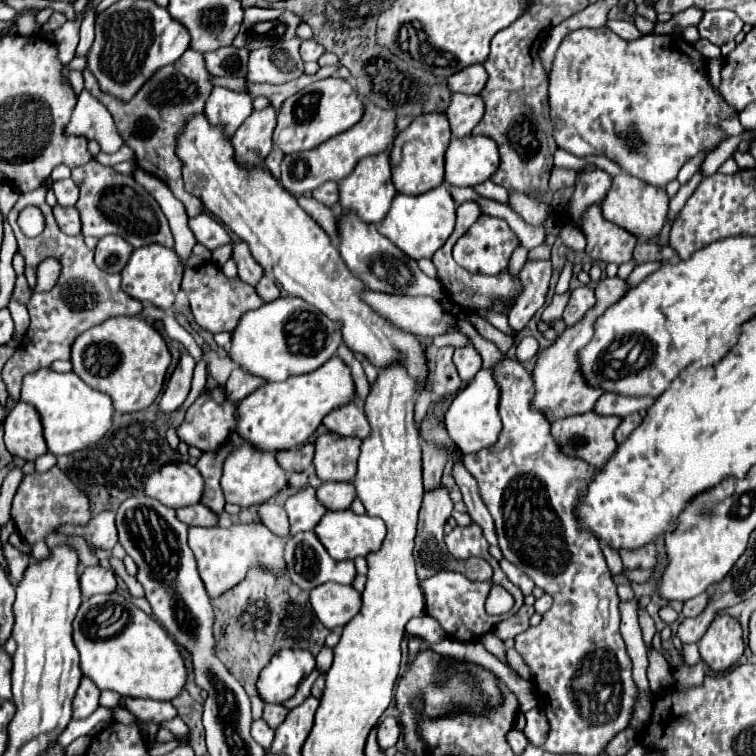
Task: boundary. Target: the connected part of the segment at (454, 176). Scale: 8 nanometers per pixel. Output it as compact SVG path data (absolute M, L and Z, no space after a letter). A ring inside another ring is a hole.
M488 137L452 139L446 151L444 181L454 187L476 187L498 169L498 147Z

